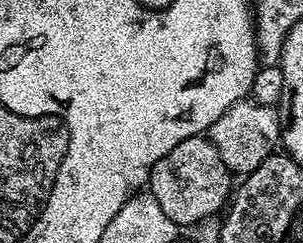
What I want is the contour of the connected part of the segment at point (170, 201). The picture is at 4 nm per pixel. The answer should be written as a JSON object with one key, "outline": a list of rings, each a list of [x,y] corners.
{"outline":[[[203,135],[191,136],[178,142],[170,154],[152,166],[147,187],[161,214],[177,226],[184,226],[198,223],[203,216],[210,215],[224,199],[227,201],[234,192],[234,176],[228,171],[226,162],[222,162],[211,140]]]}

